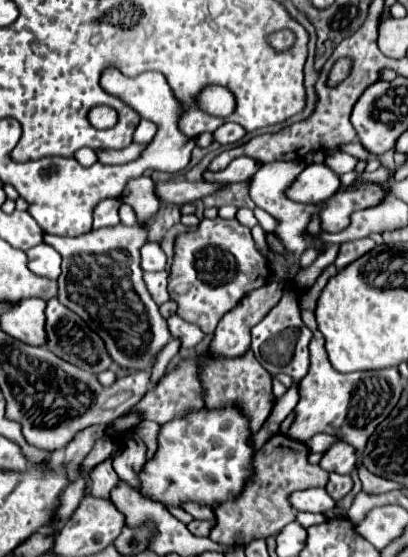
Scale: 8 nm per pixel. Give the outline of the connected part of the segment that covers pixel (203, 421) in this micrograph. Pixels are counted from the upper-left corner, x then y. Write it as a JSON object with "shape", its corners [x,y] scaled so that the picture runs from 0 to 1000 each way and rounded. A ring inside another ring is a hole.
{"shape":[[[480,736],[461,743],[446,754],[412,758],[407,765],[392,768],[387,783],[387,811],[382,819],[358,829],[348,858],[348,887],[387,898],[407,908],[441,908],[446,901],[490,901],[520,908],[525,901],[554,901],[569,894],[569,887],[588,887],[588,876],[598,876],[598,865],[608,851],[618,847],[613,826],[623,819],[618,801],[608,794],[613,776],[608,765],[598,765],[598,750],[588,743],[559,743],[559,736],[544,736],[539,743],[520,743],[515,736]]]}

